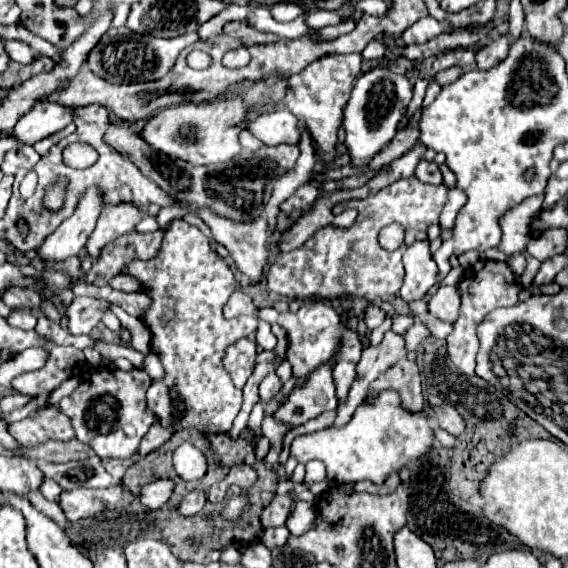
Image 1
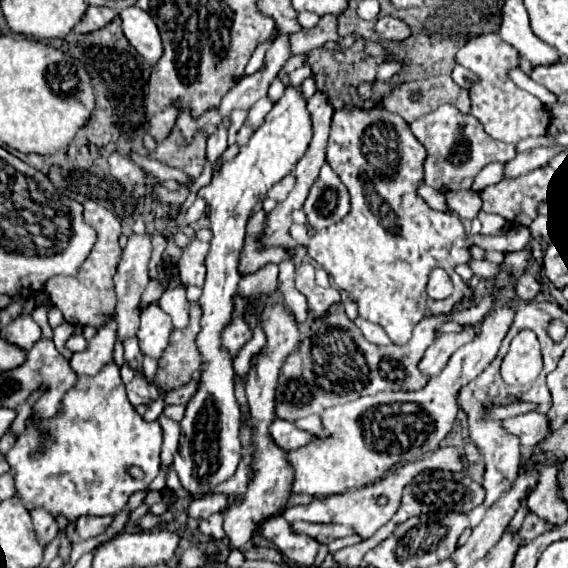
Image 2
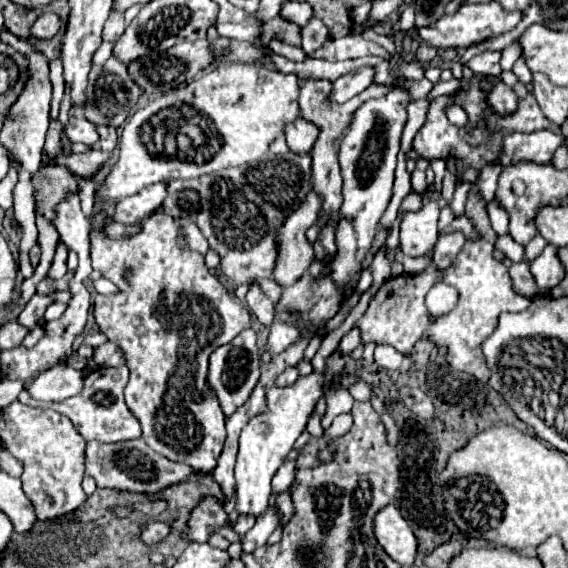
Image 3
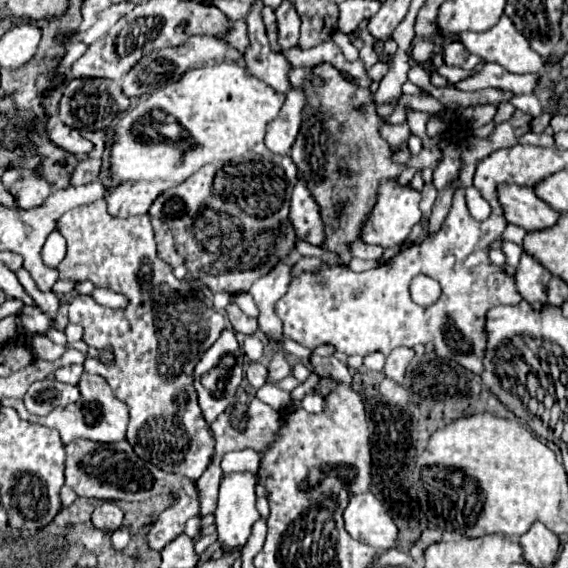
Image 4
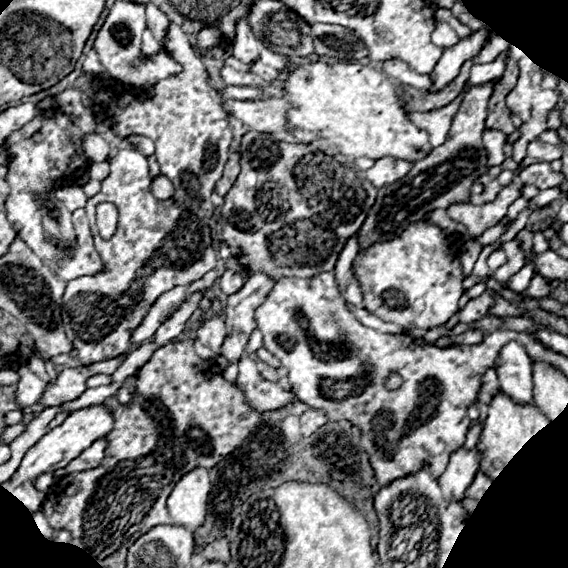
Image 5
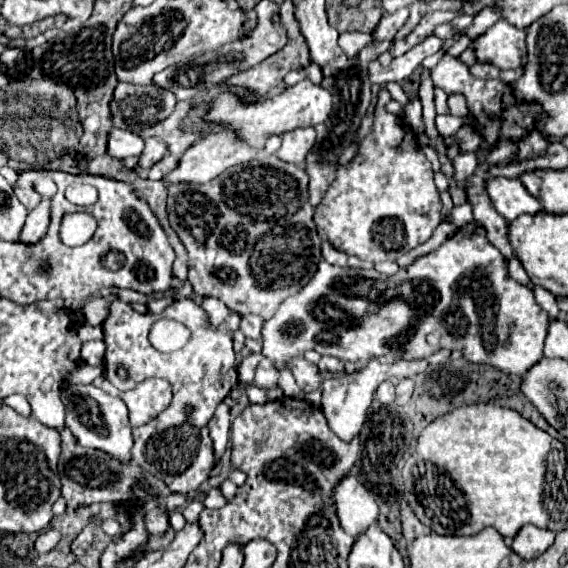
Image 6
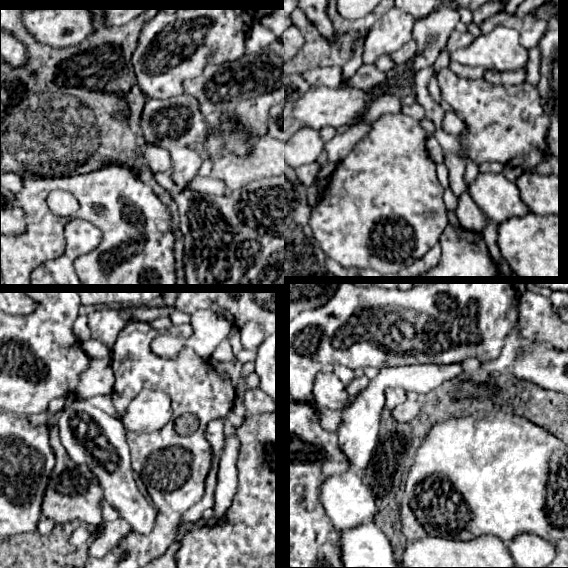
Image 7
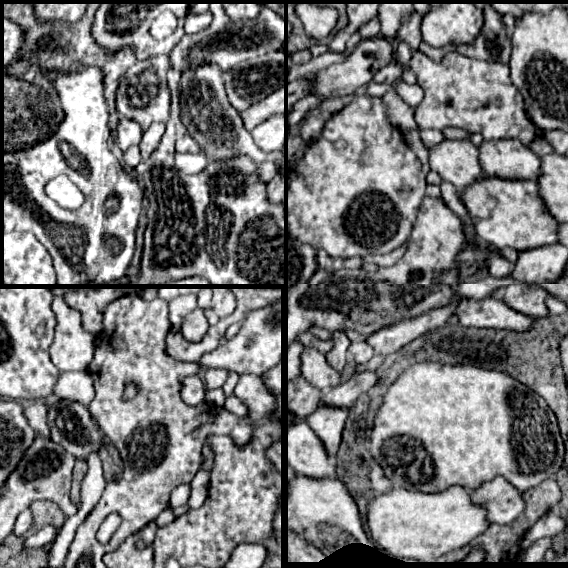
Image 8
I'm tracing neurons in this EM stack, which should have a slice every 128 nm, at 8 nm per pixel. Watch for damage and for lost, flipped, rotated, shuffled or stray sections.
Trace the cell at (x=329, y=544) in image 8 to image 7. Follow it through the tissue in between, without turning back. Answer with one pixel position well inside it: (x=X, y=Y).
(x=368, y=556)

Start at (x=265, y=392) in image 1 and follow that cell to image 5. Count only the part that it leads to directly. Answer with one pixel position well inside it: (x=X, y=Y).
(x=240, y=316)

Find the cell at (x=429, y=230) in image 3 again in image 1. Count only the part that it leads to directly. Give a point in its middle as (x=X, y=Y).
(x=421, y=273)

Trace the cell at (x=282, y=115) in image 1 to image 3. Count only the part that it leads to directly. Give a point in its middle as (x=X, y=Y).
(x=301, y=135)

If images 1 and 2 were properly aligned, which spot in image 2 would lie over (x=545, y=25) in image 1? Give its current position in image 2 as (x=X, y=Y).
(x=44, y=562)

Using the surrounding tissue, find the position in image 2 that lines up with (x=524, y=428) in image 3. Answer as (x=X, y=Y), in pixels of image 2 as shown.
(x=34, y=159)

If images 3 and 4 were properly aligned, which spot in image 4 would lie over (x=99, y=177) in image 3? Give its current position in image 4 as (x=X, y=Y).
(x=78, y=181)

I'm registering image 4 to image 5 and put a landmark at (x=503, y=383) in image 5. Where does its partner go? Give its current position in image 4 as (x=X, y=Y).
(x=507, y=214)

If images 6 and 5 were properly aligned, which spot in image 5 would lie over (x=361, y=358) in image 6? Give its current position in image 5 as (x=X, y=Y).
(x=289, y=375)

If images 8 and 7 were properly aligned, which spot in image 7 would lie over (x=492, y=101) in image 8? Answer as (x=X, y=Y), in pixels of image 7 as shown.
(x=518, y=129)

